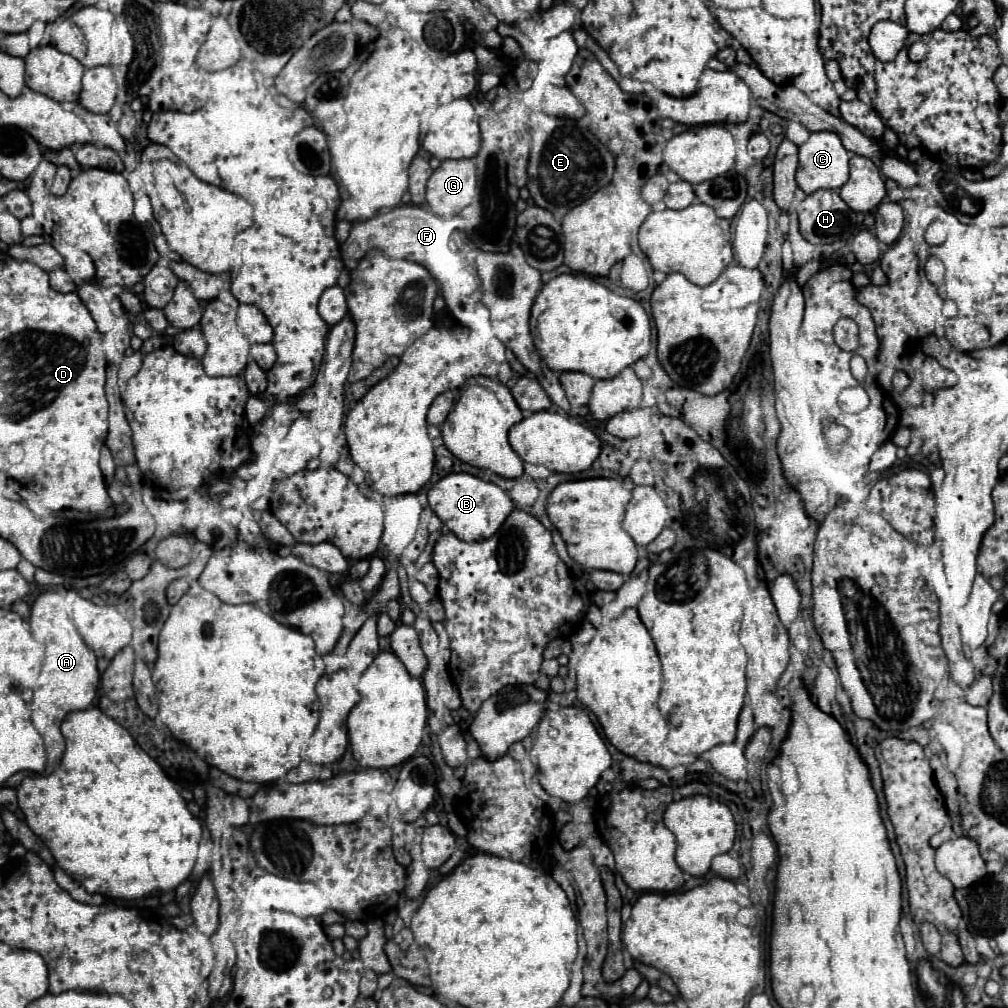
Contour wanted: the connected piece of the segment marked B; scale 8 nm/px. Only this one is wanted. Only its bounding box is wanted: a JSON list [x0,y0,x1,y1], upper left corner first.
[429,473,513,541]

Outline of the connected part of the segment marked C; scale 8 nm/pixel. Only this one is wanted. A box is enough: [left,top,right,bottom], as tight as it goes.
[797,131,849,193]

